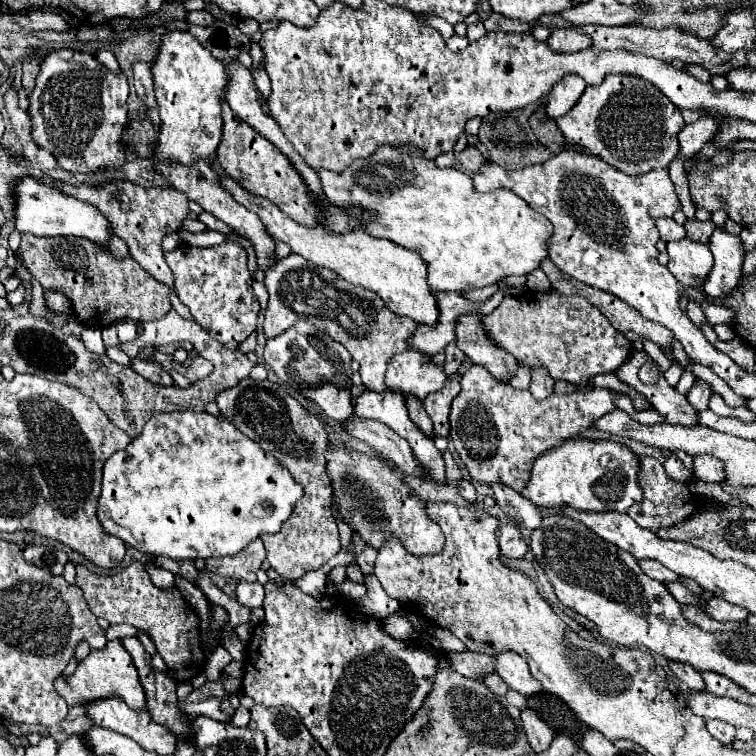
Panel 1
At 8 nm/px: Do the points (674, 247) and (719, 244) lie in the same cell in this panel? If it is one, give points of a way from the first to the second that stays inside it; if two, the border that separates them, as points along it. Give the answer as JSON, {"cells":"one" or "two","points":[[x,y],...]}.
{"cells":"two","points":[[700,287],[704,284],[707,274],[712,270],[713,267],[713,255],[707,244]]}

